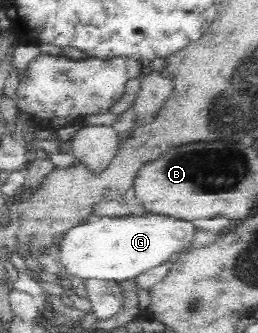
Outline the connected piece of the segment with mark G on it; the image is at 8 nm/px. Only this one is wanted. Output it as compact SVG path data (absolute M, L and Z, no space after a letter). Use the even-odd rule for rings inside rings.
M156 214L91 218L82 225L76 225L63 233L56 249L58 249L60 261L66 267L68 275L74 275L82 281L96 278L97 280L121 282L135 279L146 269L168 261L174 253L179 253L192 243L195 232L196 229L192 222Z

